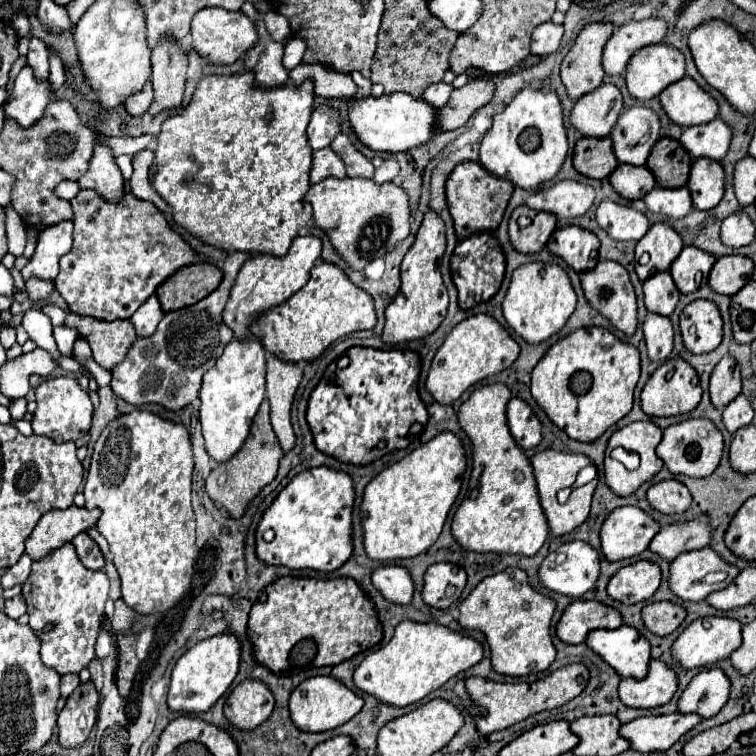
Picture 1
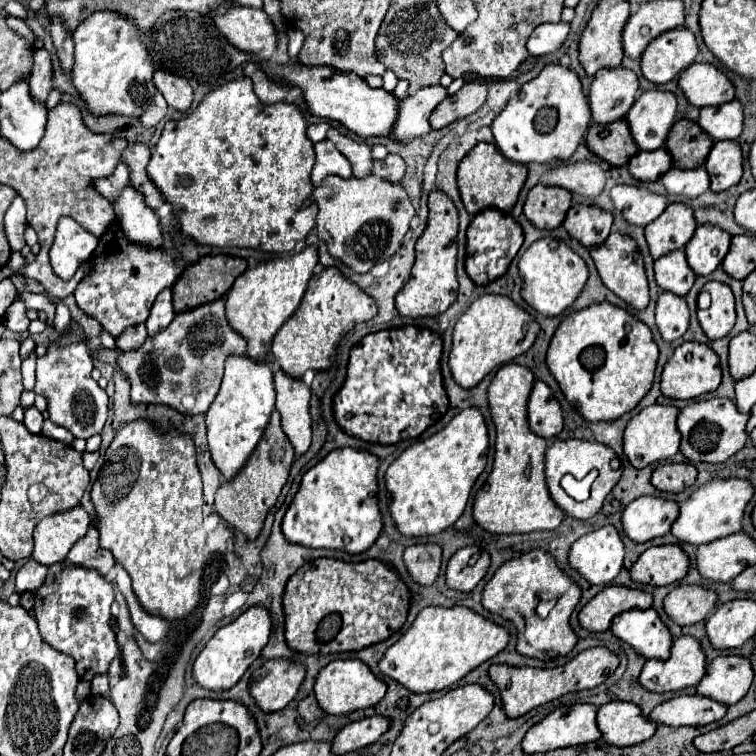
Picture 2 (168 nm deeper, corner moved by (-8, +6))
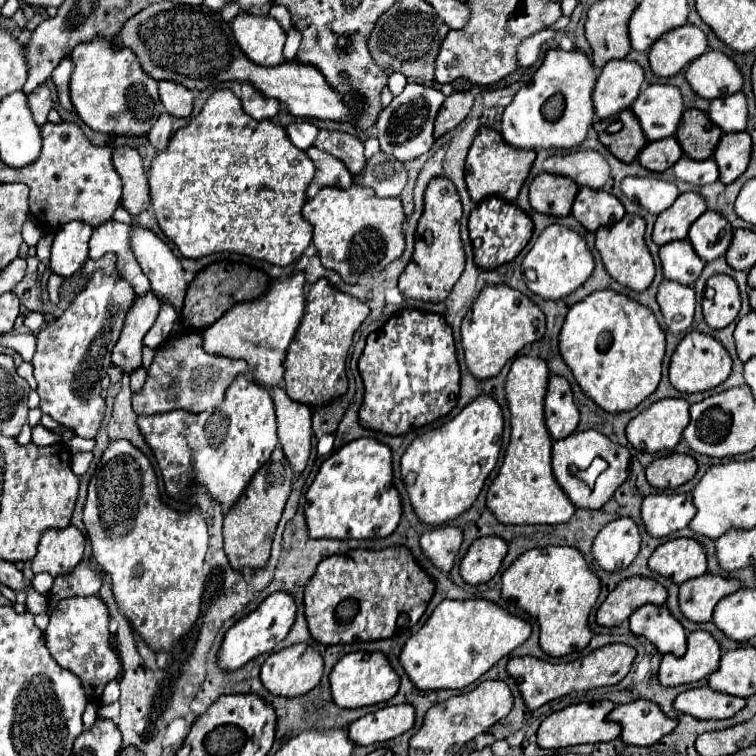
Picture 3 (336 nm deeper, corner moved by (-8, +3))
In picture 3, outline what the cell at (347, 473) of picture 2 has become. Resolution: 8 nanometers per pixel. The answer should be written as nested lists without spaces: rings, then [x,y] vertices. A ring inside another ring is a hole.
[[[356,439],[330,455],[306,493],[306,527],[312,539],[388,537],[402,515],[400,495],[392,485],[392,453],[376,439]]]

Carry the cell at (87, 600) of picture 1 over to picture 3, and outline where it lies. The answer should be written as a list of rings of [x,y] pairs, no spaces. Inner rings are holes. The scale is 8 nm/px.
[[[74,595],[70,599],[58,601],[52,609],[48,609],[48,615],[50,623],[44,631],[44,639],[50,655],[62,667],[72,671],[82,681],[88,699],[92,703],[98,703],[104,685],[110,679],[116,679],[120,673],[120,659],[110,645],[110,631],[108,631],[110,613],[106,603],[98,595],[88,595],[88,597]]]

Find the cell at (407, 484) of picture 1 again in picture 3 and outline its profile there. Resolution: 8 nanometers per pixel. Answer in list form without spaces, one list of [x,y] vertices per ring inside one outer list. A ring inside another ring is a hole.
[[[478,397],[466,405],[450,423],[416,437],[400,459],[400,473],[406,483],[416,517],[426,525],[444,525],[460,517],[476,501],[488,473],[500,453],[504,419],[492,397]]]

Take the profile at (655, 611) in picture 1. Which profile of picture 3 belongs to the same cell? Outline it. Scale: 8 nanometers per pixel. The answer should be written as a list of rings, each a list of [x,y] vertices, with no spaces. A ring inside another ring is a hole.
[[[704,573],[680,585],[678,605],[686,619],[694,623],[704,623],[712,619],[714,607],[728,595],[740,589],[738,579],[724,579],[720,575]]]

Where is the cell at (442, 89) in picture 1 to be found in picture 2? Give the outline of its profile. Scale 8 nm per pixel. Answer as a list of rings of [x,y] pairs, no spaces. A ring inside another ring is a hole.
[[[426,86],[420,88],[414,96],[406,96],[400,100],[398,120],[394,122],[394,132],[388,136],[394,142],[410,142],[414,138],[426,136],[430,132],[430,114],[432,110],[448,96],[446,88]]]

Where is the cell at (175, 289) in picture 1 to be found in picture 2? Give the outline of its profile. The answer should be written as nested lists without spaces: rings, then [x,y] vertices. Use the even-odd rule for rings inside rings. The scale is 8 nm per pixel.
[[[220,254],[220,256],[206,256],[202,260],[198,260],[196,264],[188,266],[182,276],[178,278],[178,282],[174,284],[172,288],[172,294],[174,294],[174,312],[180,314],[180,312],[186,312],[186,310],[192,310],[196,306],[202,306],[206,302],[214,302],[218,298],[222,298],[234,284],[234,280],[248,268],[248,262],[244,258],[236,258],[236,256],[226,256],[226,254]]]

